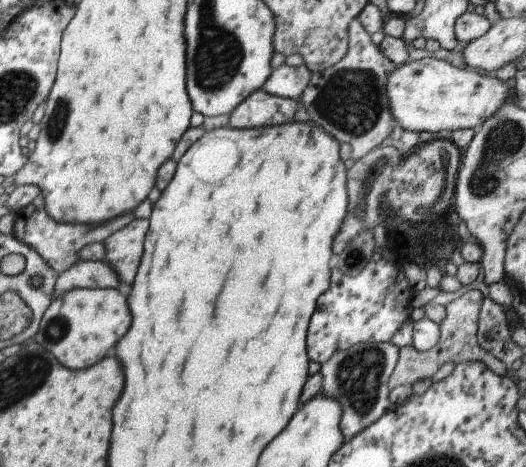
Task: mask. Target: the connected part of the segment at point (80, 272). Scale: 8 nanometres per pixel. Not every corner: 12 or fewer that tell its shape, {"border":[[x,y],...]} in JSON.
{"border":[[78,261],[58,275],[54,299],[73,288],[121,289],[108,261]]}

